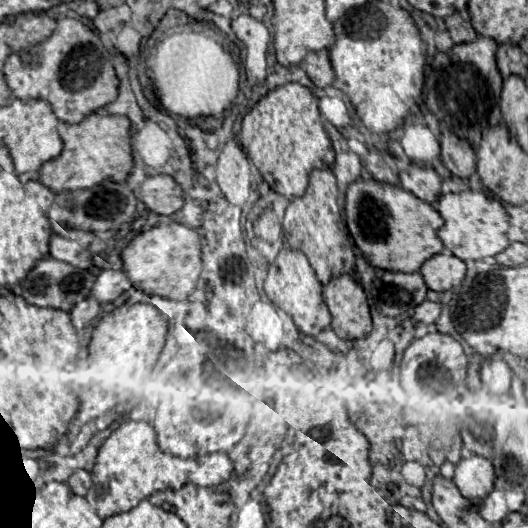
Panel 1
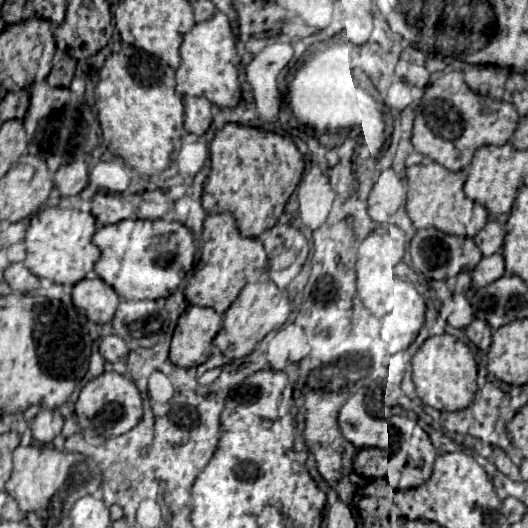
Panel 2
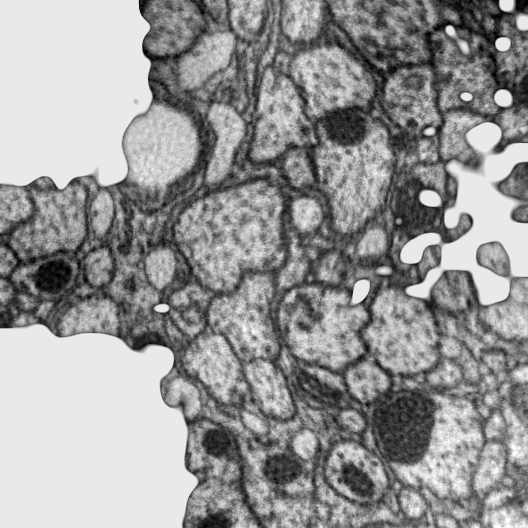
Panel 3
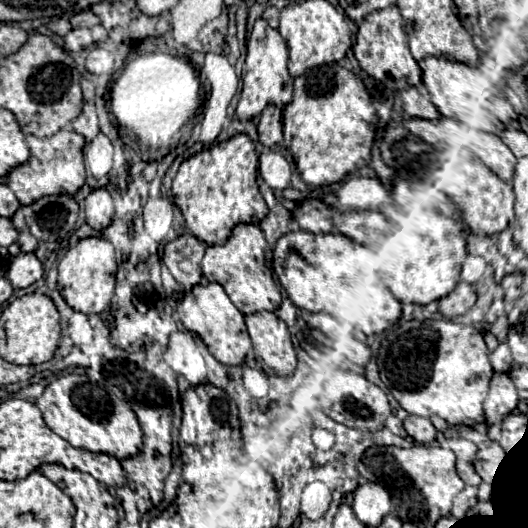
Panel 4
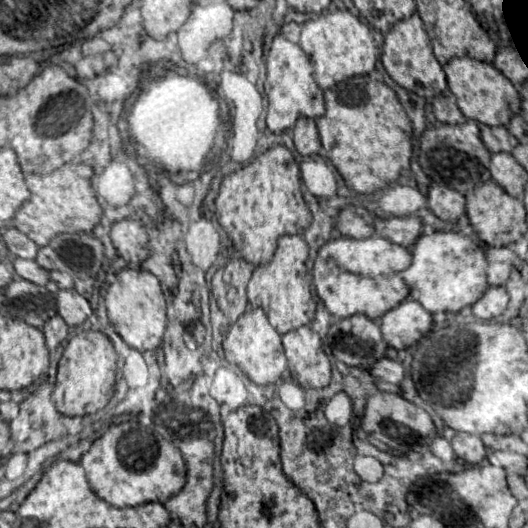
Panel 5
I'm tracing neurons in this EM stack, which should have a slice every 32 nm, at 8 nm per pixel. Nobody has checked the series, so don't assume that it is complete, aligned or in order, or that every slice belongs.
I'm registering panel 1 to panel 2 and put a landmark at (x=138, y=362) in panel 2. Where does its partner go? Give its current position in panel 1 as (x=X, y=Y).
(x=402, y=327)

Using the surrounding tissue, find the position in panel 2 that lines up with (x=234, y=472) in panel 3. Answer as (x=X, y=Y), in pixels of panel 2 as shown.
(x=231, y=423)

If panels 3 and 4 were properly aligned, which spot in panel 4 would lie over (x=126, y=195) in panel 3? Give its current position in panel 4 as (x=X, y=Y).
(x=126, y=143)

